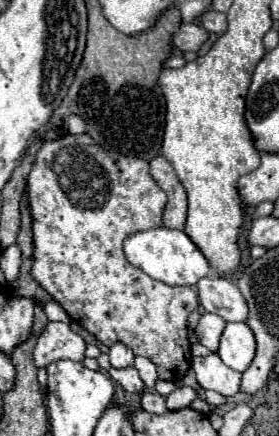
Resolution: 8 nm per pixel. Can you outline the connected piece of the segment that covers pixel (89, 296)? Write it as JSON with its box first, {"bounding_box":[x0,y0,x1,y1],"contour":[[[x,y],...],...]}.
{"bounding_box":[27,134,199,380],"contour":[[[65,134],[63,138],[57,138],[57,140],[49,140],[49,142],[43,142],[43,146],[37,150],[37,158],[35,158],[35,164],[33,164],[33,170],[29,172],[27,176],[27,182],[29,182],[29,204],[31,204],[32,215],[32,232],[33,232],[33,266],[31,266],[31,276],[35,282],[41,284],[43,290],[49,292],[49,296],[65,308],[65,312],[77,320],[85,330],[89,330],[99,342],[103,342],[105,346],[111,346],[115,344],[117,340],[123,342],[125,346],[129,346],[133,350],[133,354],[137,356],[145,356],[149,358],[155,366],[157,366],[157,374],[161,380],[181,380],[189,366],[191,366],[191,350],[189,350],[189,338],[187,338],[187,316],[199,308],[199,302],[197,302],[197,292],[189,286],[185,288],[171,288],[163,282],[157,282],[153,278],[149,278],[145,272],[141,272],[139,268],[131,266],[125,258],[125,252],[123,252],[123,242],[125,238],[129,238],[129,234],[137,234],[141,230],[153,230],[157,226],[163,224],[163,210],[165,210],[165,192],[157,186],[157,182],[153,182],[151,174],[149,174],[149,162],[141,160],[141,158],[129,158],[129,156],[121,156],[117,152],[107,152],[103,150],[101,146],[97,146],[93,142],[93,138],[89,134],[79,134],[79,136],[73,136],[73,134]]]}

